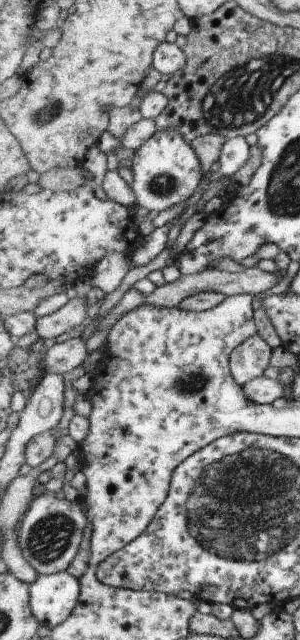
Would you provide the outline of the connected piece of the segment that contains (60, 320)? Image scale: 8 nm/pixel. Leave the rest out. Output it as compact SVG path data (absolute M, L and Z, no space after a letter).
M85 298L71 299L55 313L39 318L36 325L39 337L53 339L86 324L93 307L88 308L84 300Z

